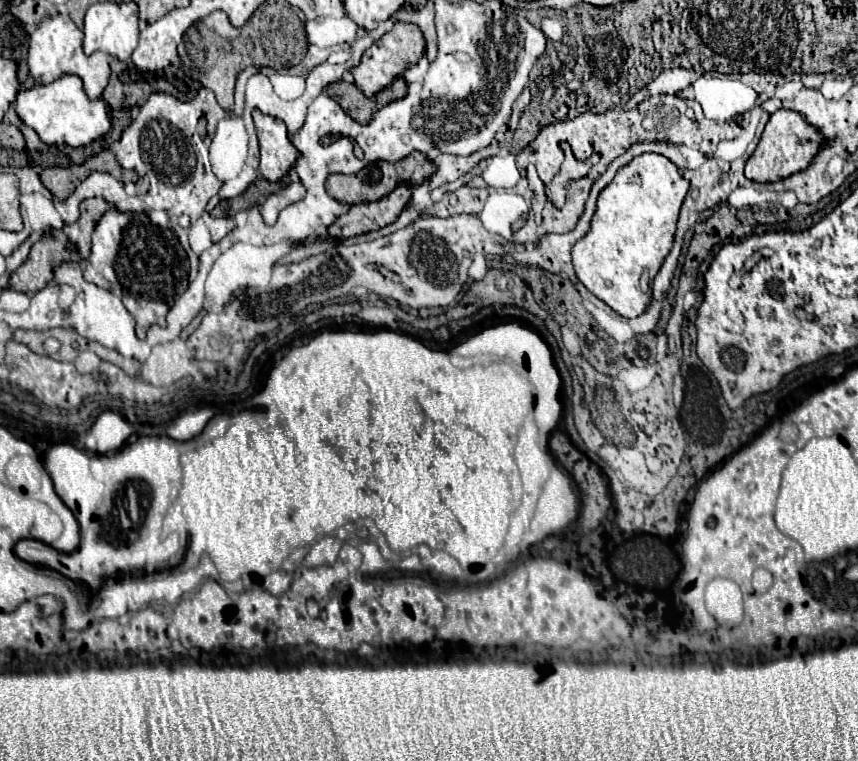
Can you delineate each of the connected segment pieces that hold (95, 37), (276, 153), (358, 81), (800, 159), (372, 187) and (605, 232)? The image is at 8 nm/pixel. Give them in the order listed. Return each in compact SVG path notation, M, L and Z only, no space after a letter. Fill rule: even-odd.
M97 2L93 4L85 14L85 28L83 28L83 50L85 54L93 54L95 50L101 50L105 54L111 54L119 60L129 60L137 40L139 40L139 28L137 28L137 6L135 2L129 4L117 4L117 2Z
M257 110L253 112L253 120L261 146L259 172L269 182L277 182L293 168L301 152L291 144L287 126L281 120L273 116L265 116Z
M395 22L393 30L383 34L377 42L373 42L373 46L363 54L361 64L351 68L355 86L361 88L367 98L371 98L377 92L381 92L383 88L391 86L393 80L397 76L401 76L407 68L415 66L423 54L425 54L425 38L423 38L421 30L409 22Z
M777 110L775 114L771 114L761 142L745 166L745 176L753 182L779 182L791 174L803 172L813 164L817 148L821 148L823 142L823 134L813 124L803 120L797 112Z
M411 154L415 158L415 162L377 162L377 164L369 164L367 168L363 168L359 174L331 174L327 178L325 190L331 198L339 200L341 204L353 206L353 204L361 204L361 202L375 202L381 200L385 196L389 196L399 184L409 184L409 186L419 186L425 180L429 180L435 174L435 164L429 162L423 154Z
M661 154L635 156L599 194L591 230L573 246L577 278L623 318L637 318L651 304L651 284L673 248L681 204L689 182Z

